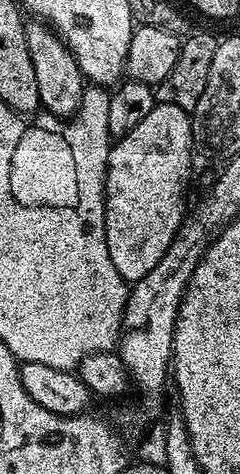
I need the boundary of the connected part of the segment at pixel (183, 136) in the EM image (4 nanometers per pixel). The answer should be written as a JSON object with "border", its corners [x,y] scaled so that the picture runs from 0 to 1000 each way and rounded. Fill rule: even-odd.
{"border":[[[654,215],[650,224],[629,230],[592,255],[563,264],[558,272],[525,281],[521,287],[488,291],[467,306],[467,319],[450,325],[450,354],[433,367],[433,456],[442,458],[442,517],[458,525],[458,551],[475,551],[475,568],[492,568],[492,576],[513,584],[521,597],[546,601],[571,597],[592,584],[608,584],[608,576],[625,576],[625,568],[642,568],[642,559],[658,559],[658,551],[675,551],[692,525],[708,525],[708,517],[725,508],[725,500],[750,481],[750,468],[775,451],[775,435],[767,437],[767,409],[783,403],[783,376],[800,369],[800,323],[808,325],[808,308],[800,295],[800,245],[788,236],[763,234],[742,222],[721,217]]]}

